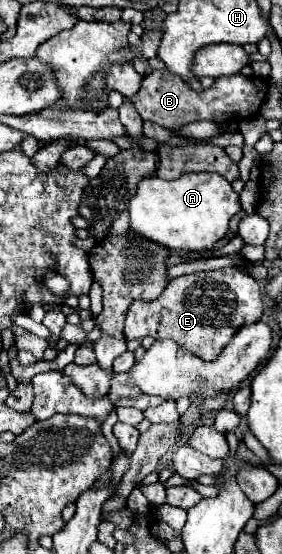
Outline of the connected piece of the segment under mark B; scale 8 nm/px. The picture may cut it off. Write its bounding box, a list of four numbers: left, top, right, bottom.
[131,70,265,130]

